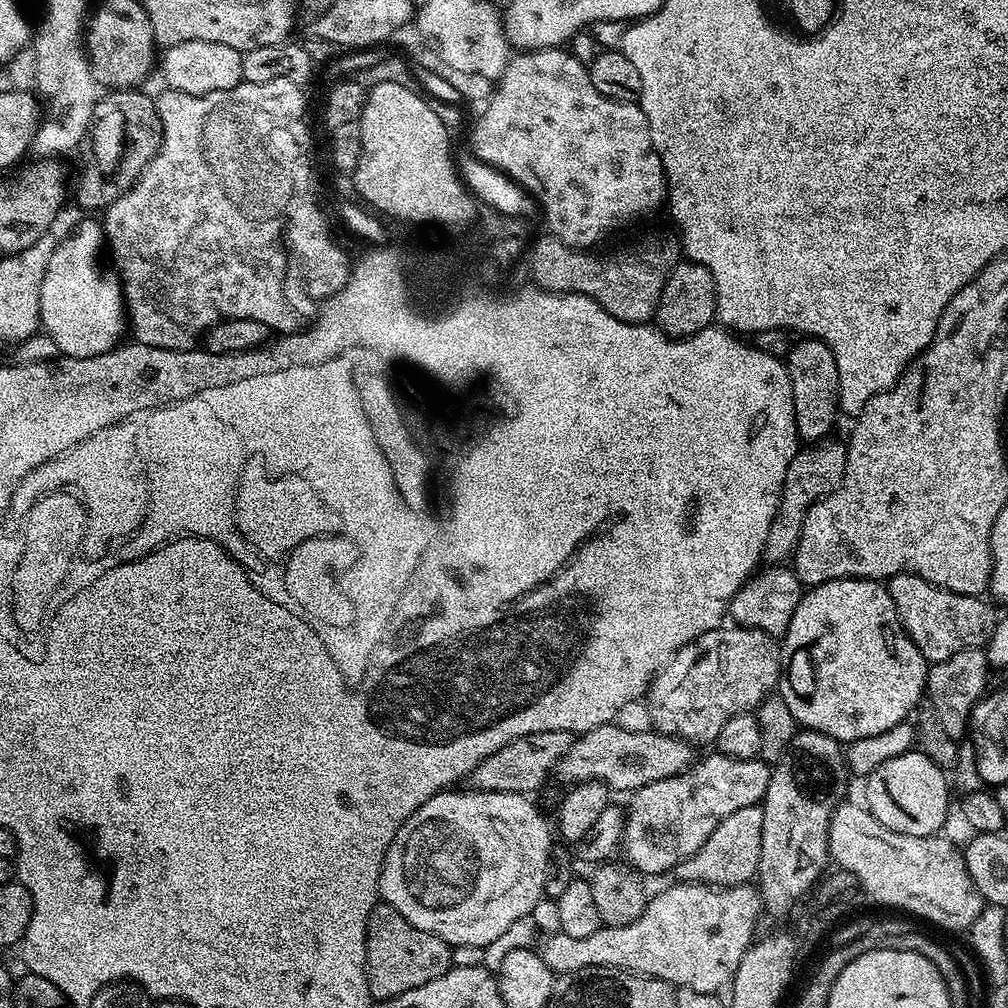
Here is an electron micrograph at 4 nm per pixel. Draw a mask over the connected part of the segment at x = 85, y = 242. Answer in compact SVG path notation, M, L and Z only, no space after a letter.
M84 220L50 254L40 291L40 326L61 357L85 360L106 354L121 343L123 332L125 335L123 295L100 273L100 248L102 252L105 244L103 227L97 221Z

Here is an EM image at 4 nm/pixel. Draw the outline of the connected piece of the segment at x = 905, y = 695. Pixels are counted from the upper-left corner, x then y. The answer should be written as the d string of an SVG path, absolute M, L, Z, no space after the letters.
M863 578L831 580L825 584L809 587L801 595L798 610L794 610L794 618L790 618L790 626L782 637L782 643L780 644L780 655L782 657L782 671L778 694L784 699L786 706L790 706L790 714L794 714L797 725L801 729L821 732L841 742L851 742L858 738L870 738L874 734L882 734L885 730L890 730L890 726L905 723L915 713L917 705L926 696L928 669L930 667L928 660L920 653L918 646L914 646L910 637L904 633L904 628L900 625L896 607L890 598L887 587L878 580L865 580Z

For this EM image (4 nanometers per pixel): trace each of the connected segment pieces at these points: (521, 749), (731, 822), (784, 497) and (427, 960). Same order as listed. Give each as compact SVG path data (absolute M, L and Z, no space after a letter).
M546 730L538 734L526 734L522 738L508 740L502 750L494 750L473 770L471 787L477 792L509 792L519 796L539 793L555 773L556 764L570 750L573 733L562 730Z
M755 804L746 806L742 810L734 810L730 818L722 818L714 834L710 834L710 838L702 842L699 850L690 858L676 864L672 871L673 877L681 883L715 884L722 888L749 883L760 871L763 813L763 807Z
M825 438L811 446L801 447L790 466L786 466L786 478L780 491L780 510L774 514L774 522L770 522L770 534L766 534L764 543L763 559L769 565L783 565L796 551L798 538L802 534L802 522L806 522L810 506L843 485L847 457L847 447L841 441L839 444L836 438Z
M378 902L368 919L366 930L366 974L368 975L368 995L373 1001L392 1000L396 996L406 994L406 990L414 990L418 986L426 986L426 982L434 982L434 978L442 978L448 969L453 967L452 948L443 940L426 930L418 930L418 926L410 926L394 906Z

